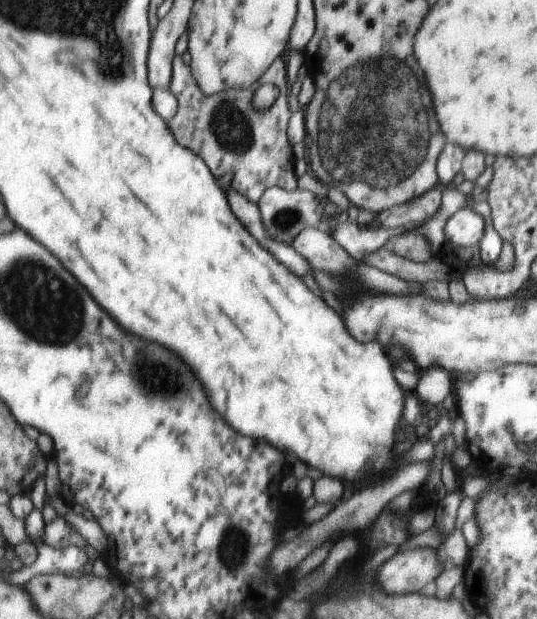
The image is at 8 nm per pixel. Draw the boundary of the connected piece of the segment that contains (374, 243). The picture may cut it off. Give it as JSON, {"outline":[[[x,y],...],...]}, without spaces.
{"outline":[[[429,218],[421,220],[421,222],[409,222],[402,224],[397,228],[371,228],[370,225],[362,223],[349,223],[344,219],[336,227],[333,232],[329,233],[347,252],[353,260],[363,261],[363,258],[371,252],[377,252],[379,248],[385,247],[387,240],[398,235],[410,233],[422,224],[427,222]]]}

